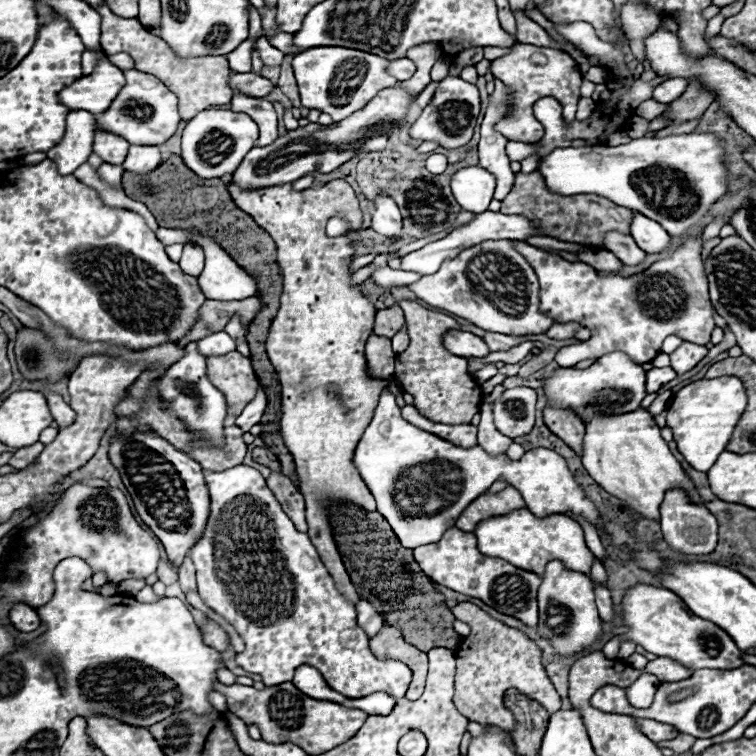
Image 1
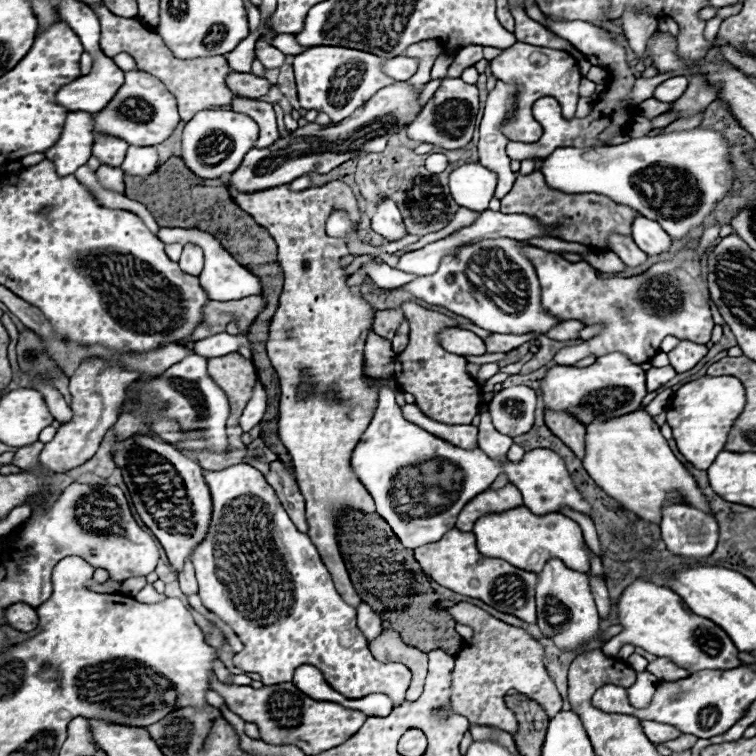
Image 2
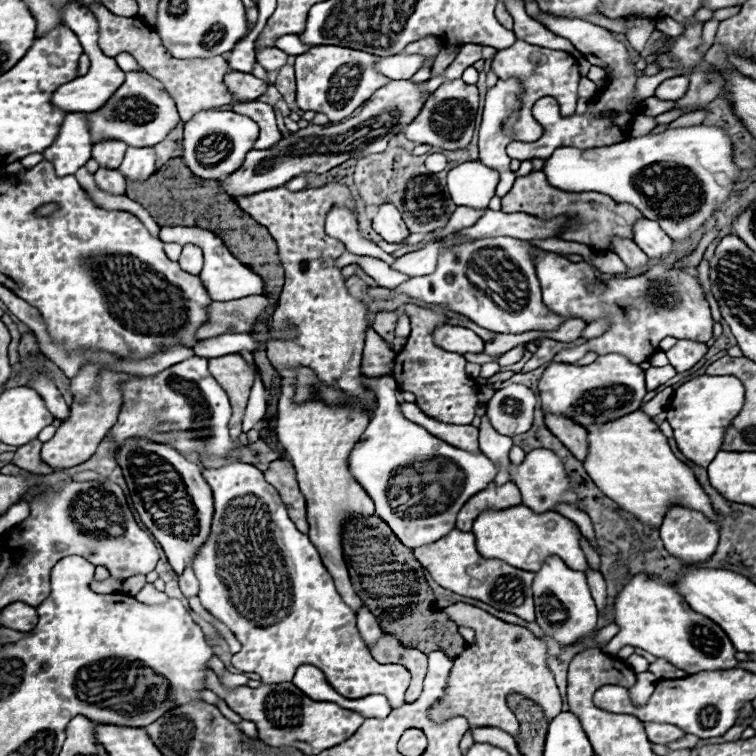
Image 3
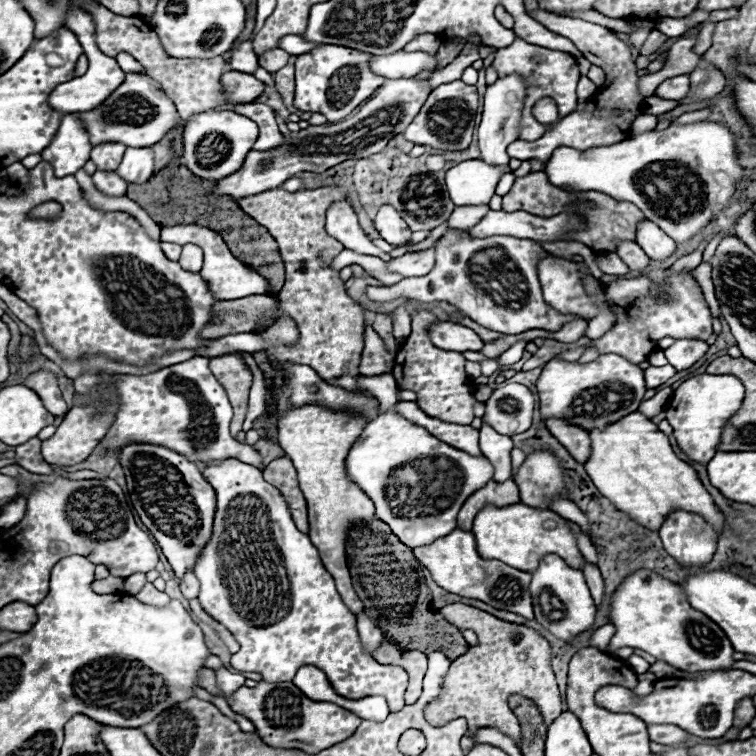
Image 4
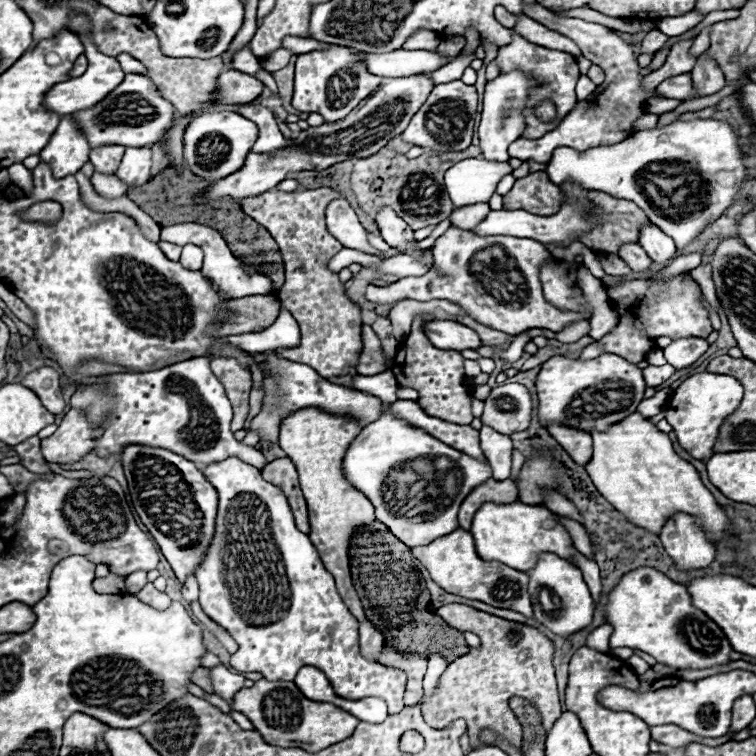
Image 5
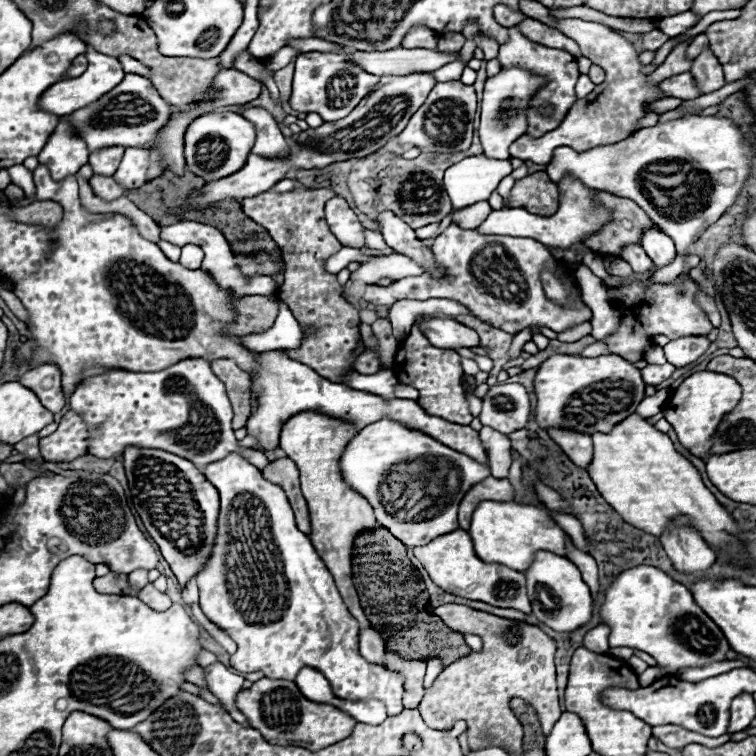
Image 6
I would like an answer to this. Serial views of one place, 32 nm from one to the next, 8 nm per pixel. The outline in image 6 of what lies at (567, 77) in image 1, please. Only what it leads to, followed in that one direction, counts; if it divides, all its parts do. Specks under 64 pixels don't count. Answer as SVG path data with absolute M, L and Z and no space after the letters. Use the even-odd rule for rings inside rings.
M510 26L508 28L508 42L504 42L500 46L500 52L498 52L498 60L500 60L500 66L502 68L510 68L510 66L520 66L520 68L528 68L536 74L542 74L548 78L548 86L544 86L544 90L552 90L552 92L536 92L530 100L530 108L526 112L528 116L528 130L526 134L530 136L542 136L544 132L550 132L552 128L556 128L556 124L560 124L560 120L564 120L564 116L568 114L568 110L572 108L572 104L576 102L576 92L574 92L574 84L580 76L578 72L578 64L576 64L576 58L564 50L556 50L556 48L548 48L548 46L542 46L542 44L536 44L532 40L528 40L520 30L518 26ZM540 106L552 106L552 114L550 116L544 116L540 114Z

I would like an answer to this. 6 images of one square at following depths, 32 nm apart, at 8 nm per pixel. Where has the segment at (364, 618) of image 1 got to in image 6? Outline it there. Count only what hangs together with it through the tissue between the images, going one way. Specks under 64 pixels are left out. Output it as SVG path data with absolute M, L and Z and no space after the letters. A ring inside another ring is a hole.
M362 630L360 632L360 654L370 662L370 664L380 664L384 666L384 640L376 630Z

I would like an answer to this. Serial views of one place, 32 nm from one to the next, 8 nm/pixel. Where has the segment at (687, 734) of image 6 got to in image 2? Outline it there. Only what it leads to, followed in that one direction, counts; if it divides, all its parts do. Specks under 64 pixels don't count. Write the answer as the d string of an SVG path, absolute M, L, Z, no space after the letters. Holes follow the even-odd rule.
M642 720L642 728L646 732L646 736L654 742L654 744L664 744L668 740L676 740L678 736L682 736L682 732L670 724L660 724L660 722L650 722L650 720Z

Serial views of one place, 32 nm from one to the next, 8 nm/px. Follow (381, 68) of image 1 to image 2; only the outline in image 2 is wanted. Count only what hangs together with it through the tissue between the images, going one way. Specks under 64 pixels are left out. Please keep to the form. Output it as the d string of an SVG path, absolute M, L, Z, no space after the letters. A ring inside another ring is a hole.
M324 46L308 48L294 60L300 106L304 110L326 112L332 122L344 120L356 108L368 102L380 88L394 82L380 70L382 62L384 60L380 56L352 48L324 48Z

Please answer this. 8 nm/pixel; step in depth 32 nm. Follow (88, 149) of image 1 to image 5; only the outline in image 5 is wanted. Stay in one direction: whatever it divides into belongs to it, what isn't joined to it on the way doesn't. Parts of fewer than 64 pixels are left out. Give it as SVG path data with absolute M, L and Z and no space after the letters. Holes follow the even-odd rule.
M64 116L60 120L60 128L52 134L50 142L40 152L40 160L52 168L54 178L64 178L76 174L88 162L90 146L74 124L72 116Z

